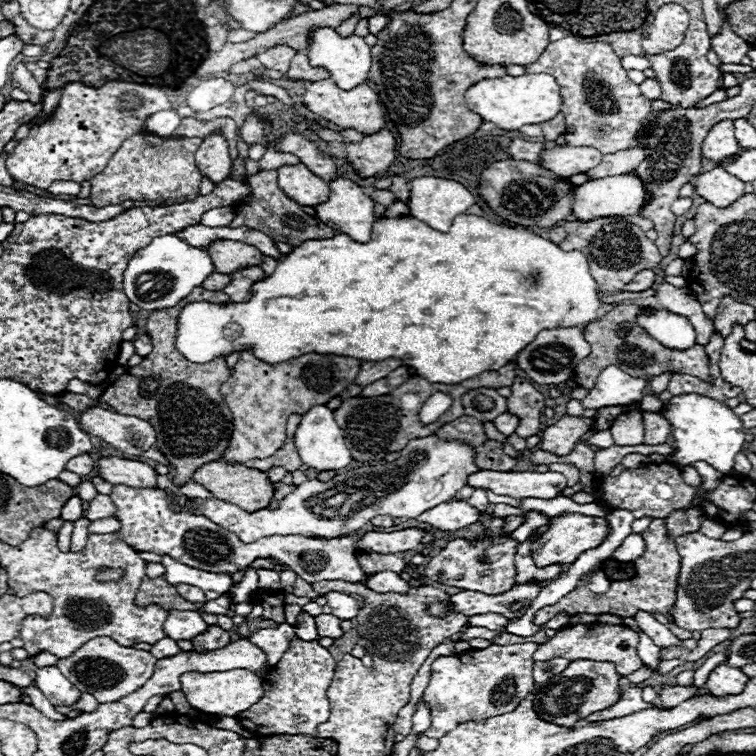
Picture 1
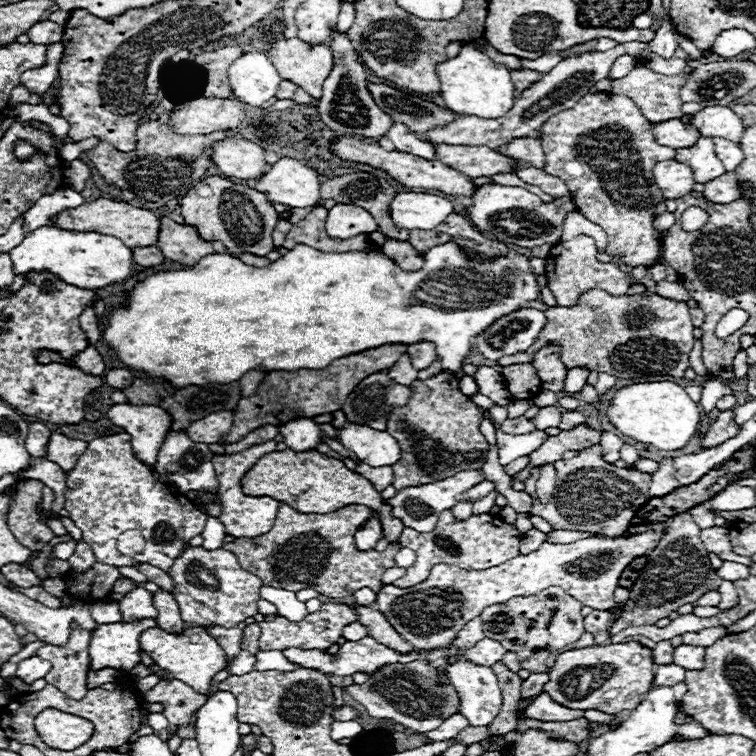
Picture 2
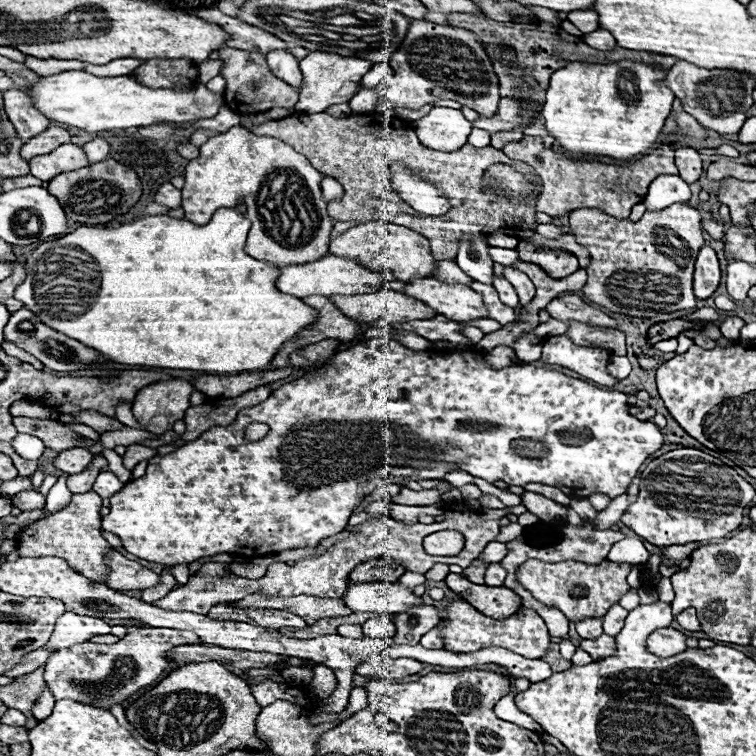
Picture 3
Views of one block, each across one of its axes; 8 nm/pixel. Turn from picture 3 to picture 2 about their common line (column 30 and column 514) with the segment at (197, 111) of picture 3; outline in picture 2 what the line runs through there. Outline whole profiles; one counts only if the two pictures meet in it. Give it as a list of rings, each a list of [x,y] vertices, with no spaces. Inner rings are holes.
[[[464,44],[456,58],[450,58],[438,66],[438,78],[442,84],[442,98],[446,106],[456,114],[480,116],[480,118],[500,118],[512,106],[516,98],[516,88],[510,78],[510,70],[502,64],[492,62],[486,54],[478,52],[472,44]]]

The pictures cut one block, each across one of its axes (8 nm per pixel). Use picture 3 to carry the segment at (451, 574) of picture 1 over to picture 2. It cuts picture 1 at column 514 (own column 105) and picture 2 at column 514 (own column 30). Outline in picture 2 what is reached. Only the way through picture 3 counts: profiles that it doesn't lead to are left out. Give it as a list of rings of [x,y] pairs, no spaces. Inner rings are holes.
[[[444,510],[438,516],[438,524],[432,532],[416,532],[404,528],[400,534],[400,544],[408,546],[416,552],[416,562],[406,568],[406,574],[394,582],[398,588],[410,588],[424,582],[436,564],[456,564],[466,570],[486,570],[498,564],[508,562],[510,558],[520,554],[520,540],[524,538],[522,532],[516,530],[514,524],[504,522],[494,514],[480,514],[470,516],[466,522],[456,522],[450,510]]]

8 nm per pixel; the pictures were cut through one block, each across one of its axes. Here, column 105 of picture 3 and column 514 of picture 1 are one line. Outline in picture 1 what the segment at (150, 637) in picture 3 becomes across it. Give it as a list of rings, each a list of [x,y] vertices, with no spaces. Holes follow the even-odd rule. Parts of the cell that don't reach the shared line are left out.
[[[534,642],[510,646],[492,644],[484,650],[468,650],[464,654],[436,658],[432,662],[430,684],[424,690],[424,702],[430,708],[430,728],[426,730],[426,736],[438,740],[458,722],[486,720],[490,716],[508,714],[514,710],[518,702],[536,688],[532,678],[534,650]]]

